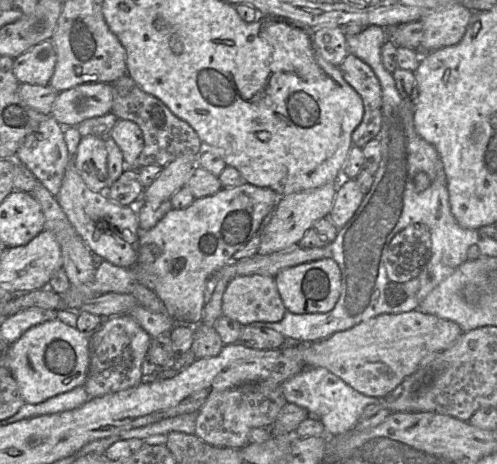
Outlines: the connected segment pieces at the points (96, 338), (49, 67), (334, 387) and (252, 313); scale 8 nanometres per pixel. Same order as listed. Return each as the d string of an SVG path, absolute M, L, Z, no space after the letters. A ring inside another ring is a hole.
M130 315L104 318L100 328L89 337L90 364L83 387L90 398L122 391L144 380L141 368L151 337Z
M46 40L15 58L11 71L20 84L46 86L53 76L56 60L54 45Z
M306 367L299 374L284 381L281 386L286 401L305 408L311 417L318 418L328 436L343 434L351 429L356 431L372 429L391 413L387 408L382 408L373 416L359 421L364 409L369 404L378 404L380 398L362 394L324 367Z
M243 275L230 280L222 298L222 315L242 326L254 322L279 322L286 312L275 278Z

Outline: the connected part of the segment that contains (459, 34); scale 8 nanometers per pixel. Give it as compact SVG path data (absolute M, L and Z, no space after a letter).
M455 4L424 16L421 21L423 24L424 35L420 43L420 49L425 53L456 45L463 38L473 12L461 4Z

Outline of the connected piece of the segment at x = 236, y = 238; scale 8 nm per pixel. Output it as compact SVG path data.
M245 182L239 186L222 188L211 196L196 198L186 208L171 209L154 227L145 231L140 230L138 258L134 267L124 268L103 261L97 266L93 280L80 285L71 285L66 292L60 294L65 310L78 311L84 303L108 292L132 293L133 286L140 283L155 292L163 301L167 314L176 324L199 324L209 291L215 281L215 274L233 261L234 254L250 241L263 218L275 208L279 197L270 188L261 188Z

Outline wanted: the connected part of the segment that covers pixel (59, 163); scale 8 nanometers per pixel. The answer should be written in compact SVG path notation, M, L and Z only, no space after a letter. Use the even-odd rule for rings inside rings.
M53 117L46 118L24 139L14 157L55 197L70 162L63 132L64 126Z

